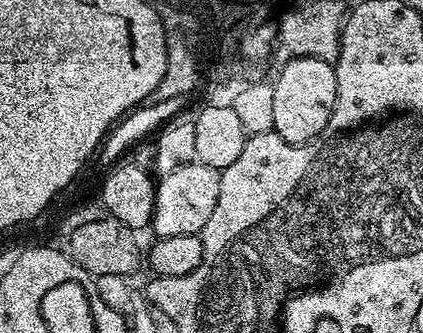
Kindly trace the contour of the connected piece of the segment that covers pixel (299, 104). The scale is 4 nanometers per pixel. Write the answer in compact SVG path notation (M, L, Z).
M296 58L280 67L273 82L275 120L272 131L283 140L300 146L312 143L327 128L337 103L337 71L334 63L318 58Z

